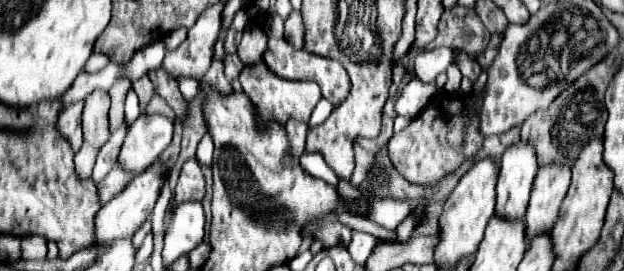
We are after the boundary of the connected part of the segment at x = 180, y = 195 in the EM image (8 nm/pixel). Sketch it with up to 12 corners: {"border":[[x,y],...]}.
{"border":[[192,158],[180,172],[170,214],[180,202],[206,194],[200,164]]}

